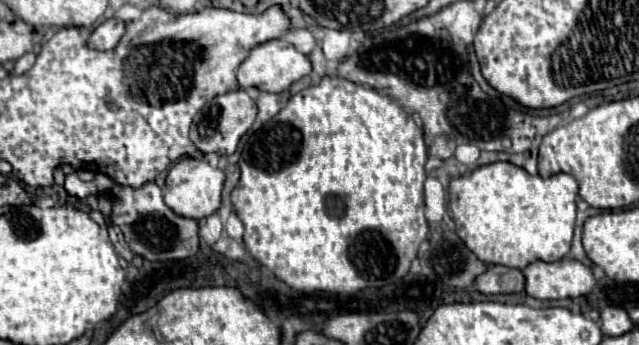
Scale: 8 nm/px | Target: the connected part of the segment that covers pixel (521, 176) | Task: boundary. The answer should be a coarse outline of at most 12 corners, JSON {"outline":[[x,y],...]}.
{"outline":[[511,162],[449,184],[457,236],[485,264],[569,254],[577,180]]}

